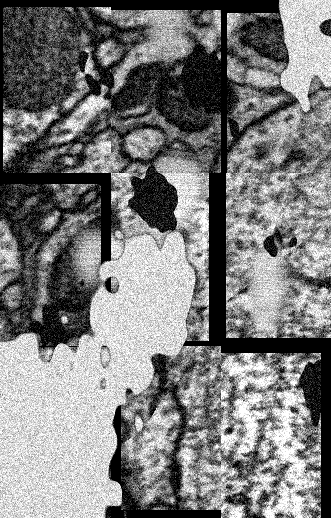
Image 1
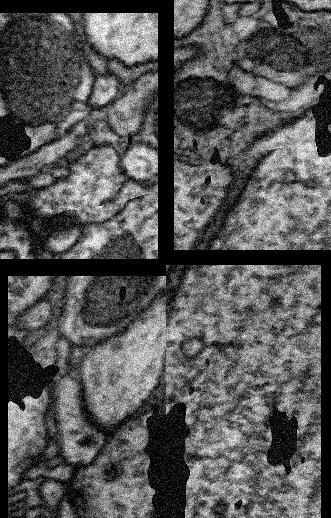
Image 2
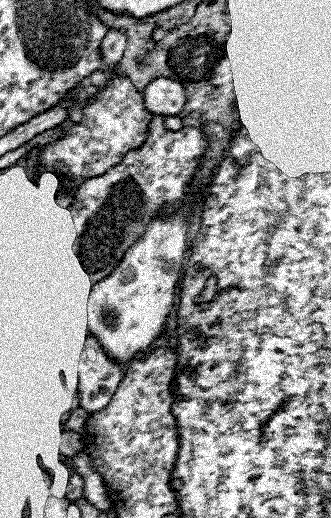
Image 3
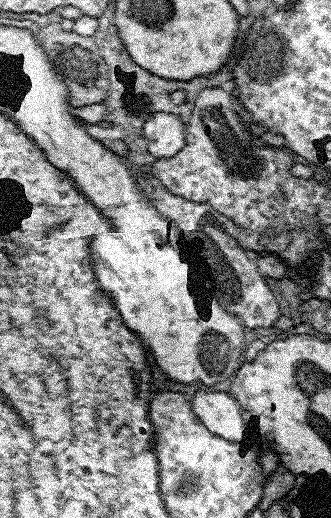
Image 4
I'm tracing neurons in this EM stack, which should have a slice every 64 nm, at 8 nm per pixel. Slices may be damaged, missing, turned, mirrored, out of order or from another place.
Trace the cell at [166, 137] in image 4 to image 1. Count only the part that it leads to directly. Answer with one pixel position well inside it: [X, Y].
[143, 143]

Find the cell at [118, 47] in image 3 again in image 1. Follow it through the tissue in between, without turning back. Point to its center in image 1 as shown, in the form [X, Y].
[108, 53]

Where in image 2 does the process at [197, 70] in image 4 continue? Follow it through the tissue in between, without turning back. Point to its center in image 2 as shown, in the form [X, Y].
[121, 21]

